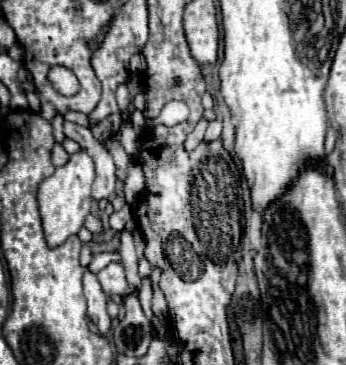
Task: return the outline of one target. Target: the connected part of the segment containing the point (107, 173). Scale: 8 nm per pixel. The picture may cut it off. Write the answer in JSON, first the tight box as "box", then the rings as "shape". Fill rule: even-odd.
{"box":[64,122,118,200],"shape":[[[64,122],[64,134],[72,140],[76,140],[94,160],[96,166],[96,180],[92,184],[92,198],[94,200],[102,200],[108,198],[118,182],[116,176],[116,164],[114,158],[110,156],[110,152],[104,148],[102,140],[96,140],[90,132],[90,128],[74,124],[74,122]]]}

